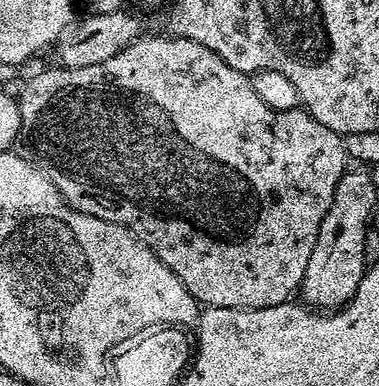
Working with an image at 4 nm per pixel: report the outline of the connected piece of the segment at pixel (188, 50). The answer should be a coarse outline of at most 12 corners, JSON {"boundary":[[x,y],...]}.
{"boundary":[[202,42],[18,92],[19,151],[209,308],[299,293],[346,140]]}

